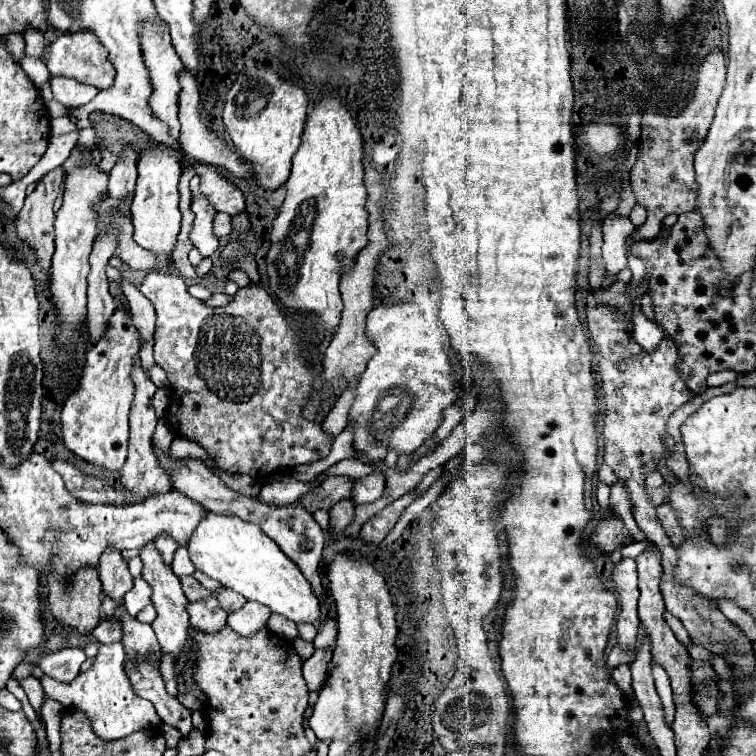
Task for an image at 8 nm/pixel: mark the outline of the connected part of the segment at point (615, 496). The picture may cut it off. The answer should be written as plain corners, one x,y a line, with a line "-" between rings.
615,483
611,489
611,507
613,507
615,515
622,519
635,542
646,540
645,534
639,529
631,511
629,511
629,495
627,495
627,491
623,491
621,483

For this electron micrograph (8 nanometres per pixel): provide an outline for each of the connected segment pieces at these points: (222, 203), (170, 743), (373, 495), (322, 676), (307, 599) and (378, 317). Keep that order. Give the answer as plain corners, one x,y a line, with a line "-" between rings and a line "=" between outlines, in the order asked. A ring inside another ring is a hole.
181,161
181,165
185,169
193,169
201,177
201,193
209,199
209,203
213,203
215,211
227,213
231,217
247,213
243,193
229,179
225,179
217,167
201,165
195,161
=
163,725
161,731
163,731
163,737
167,741
167,747
177,747
177,743
181,739
181,733
175,727
169,727
169,725
=
375,467
373,473
365,475
363,479
357,479
355,487
353,487
353,493
351,493
351,501
355,501
355,503
377,501
385,491
385,477
387,477
385,471
=
333,645
325,649
315,649
315,653
303,663
303,677
307,681
309,691
321,691
321,687
329,679
329,671
333,671
=
205,511
205,517
187,543
187,551
199,571
217,579
223,587
237,591
247,601
259,601
295,623
315,623
321,619
319,599
313,595
307,579
257,525
245,523
237,517
=
397,303
391,307
377,307
367,315
367,337
375,347
375,355
369,359
365,373
359,379
355,389
355,399
349,409
347,423
355,425
353,429
353,449
363,451
371,461
383,461
389,451
395,451
397,457
409,455
419,449
439,427
441,411
455,403
457,399
457,379
451,369
449,349
445,347
445,329
435,327
433,315
421,311
415,303

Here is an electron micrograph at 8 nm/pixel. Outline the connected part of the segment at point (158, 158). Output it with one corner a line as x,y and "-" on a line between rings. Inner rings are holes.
147,139
147,147
139,155
139,177
135,185
135,197
131,205
133,225
135,225
135,241
153,251
153,253
169,253
175,247
177,235
181,231
181,213
179,213
179,191
177,183
181,177
181,153
179,143
155,143

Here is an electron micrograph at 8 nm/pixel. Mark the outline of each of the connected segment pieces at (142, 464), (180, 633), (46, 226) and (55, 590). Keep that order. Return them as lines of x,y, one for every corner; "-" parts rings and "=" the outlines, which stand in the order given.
139,357
135,359
134,369
131,373
131,379
133,379
133,385
135,385
135,399
131,403
131,413
129,413
129,447
127,447
127,461
125,465
121,467
121,487
131,491
135,495
137,501
145,501
147,497
151,495
157,495
157,493
167,493
171,491
171,483
169,483
169,475
163,471
163,467
157,465
157,457
153,453
153,447
151,447
151,435
155,431
155,425
157,425
157,417
155,417
155,409
151,405
151,399
153,399
153,393
157,387
149,381
147,373
142,369
141,360
=
145,543
141,547
141,553
139,553
141,561
143,561
143,577
149,581
149,585
153,587
153,605
157,609
157,617
155,621
151,623
157,639
159,639
159,645
161,645
161,651
163,653
171,653
173,657
177,657
185,645
185,641
189,639
189,615
185,613
185,605
187,605
187,597
183,595
183,589
181,589
181,583
179,579
173,575
171,567
165,565
165,561
161,559
161,553
157,551
155,543
=
57,167
51,173
47,173
39,181
37,189
31,195
27,195
25,207
21,209
19,219
15,221
15,233
17,233
19,241
23,241
25,245
29,245
29,249
33,249
35,263
39,265
39,271
45,277
47,277
47,273
51,269
51,257
53,257
53,251
55,251
55,243
53,243
53,219
55,219
53,203
55,203
57,195
63,191
63,181
65,181
65,171
62,167
=
97,569
79,571
69,587
63,587
49,577
49,609
53,619
75,629
79,635
89,635
97,627
101,613
101,581

